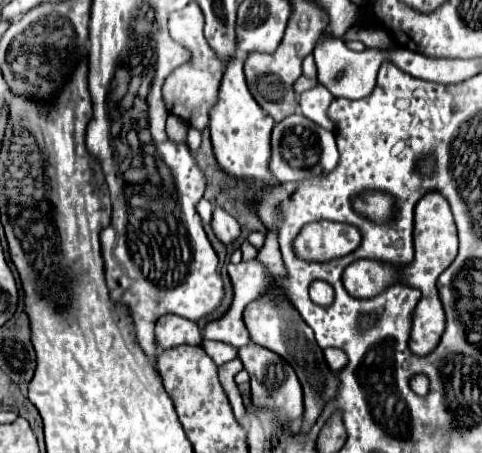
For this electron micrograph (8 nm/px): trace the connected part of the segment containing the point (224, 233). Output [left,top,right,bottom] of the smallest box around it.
[211,207,241,245]

